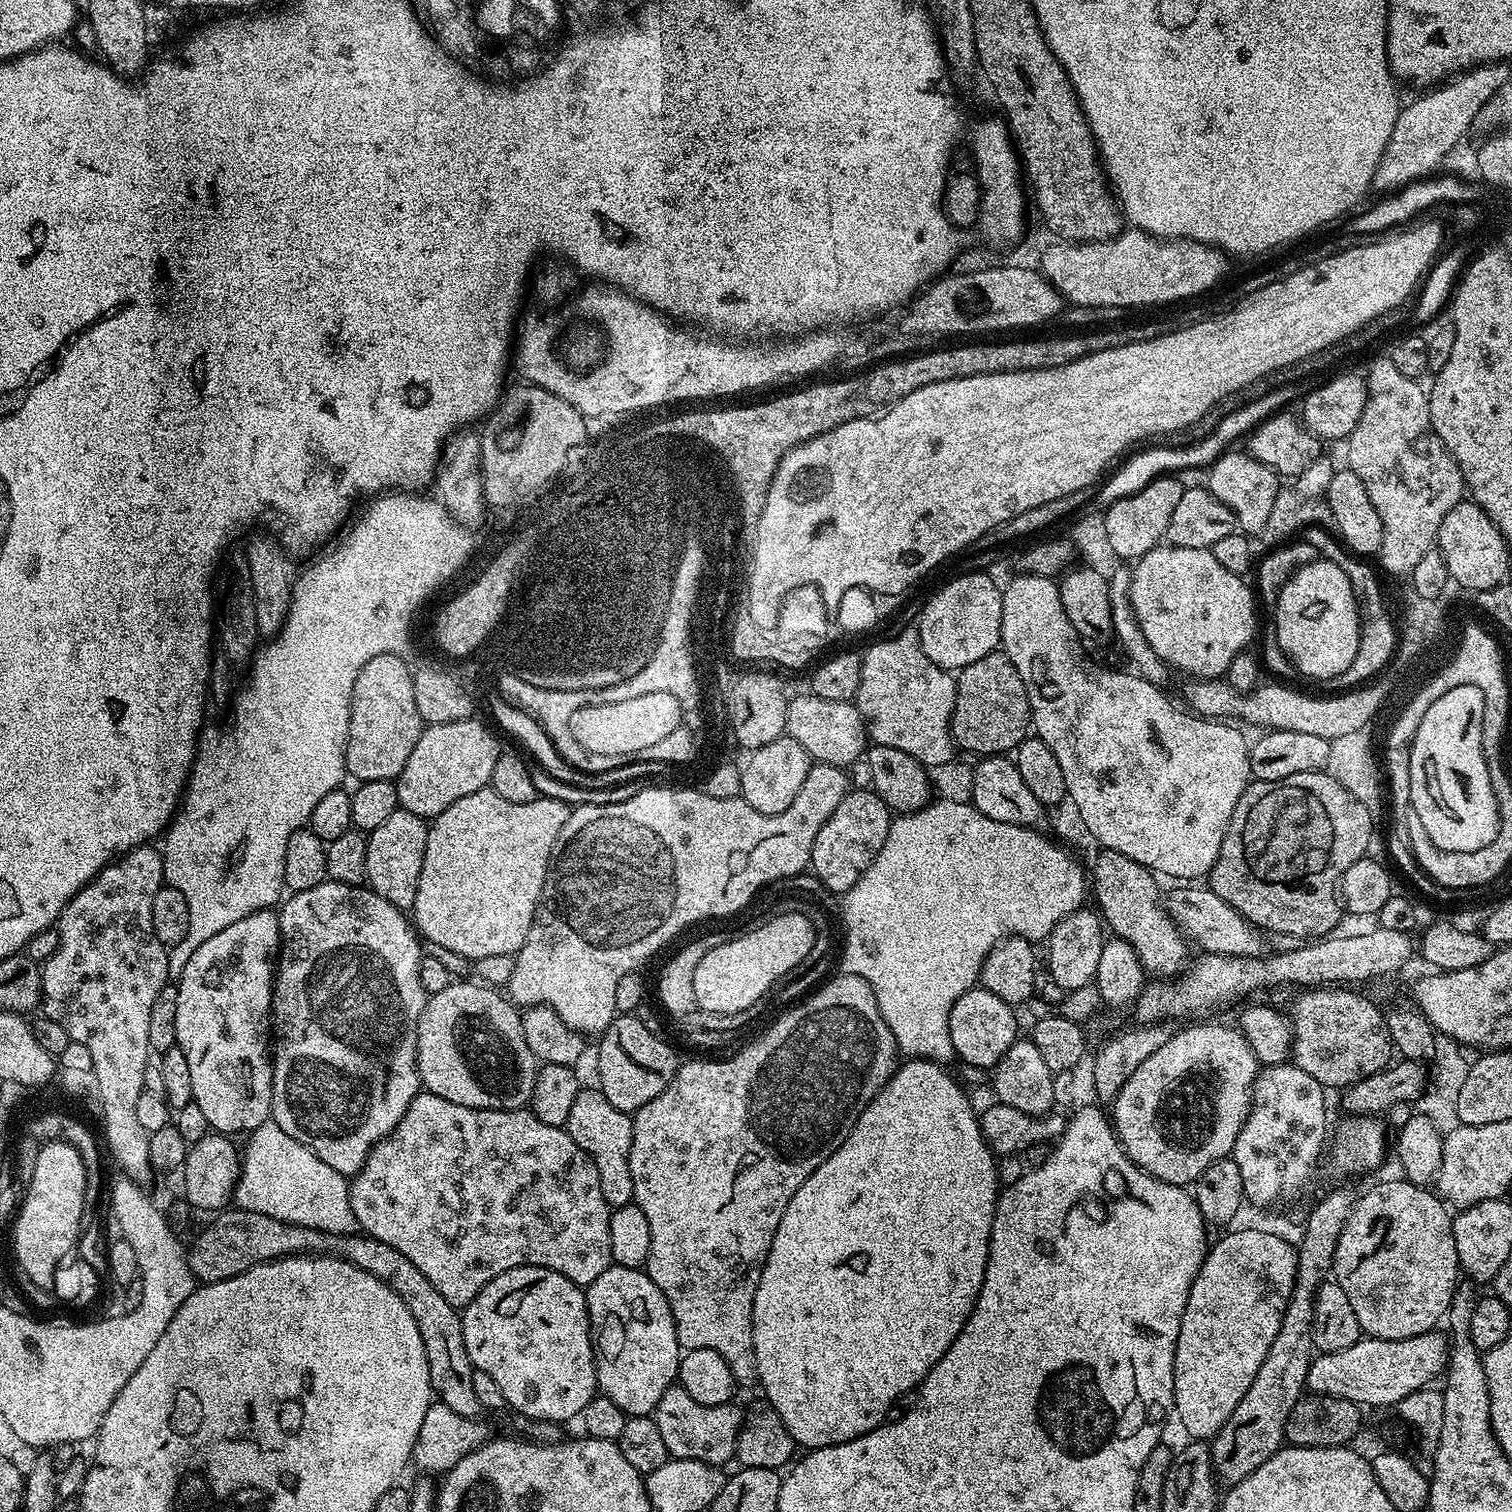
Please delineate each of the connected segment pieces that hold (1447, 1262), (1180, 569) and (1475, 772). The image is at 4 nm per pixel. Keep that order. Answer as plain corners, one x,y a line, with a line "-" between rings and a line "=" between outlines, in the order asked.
1397,1178
1397,1180
1384,1180
1381,1184
1373,1186
1369,1192
1360,1192
1356,1197
1356,1204
1352,1213
1342,1226
1342,1234
1338,1234
1338,1244
1334,1250
1331,1275
1338,1286
1342,1286
1350,1307
1354,1309
1354,1315
1358,1317
1360,1331
1365,1337
1374,1340
1401,1340
1402,1338
1414,1338
1418,1334
1426,1334
1437,1327
1436,1324
1445,1319
1448,1308
1451,1306
1451,1298
1455,1294
1458,1281
1461,1279
1460,1263
1458,1262
1458,1250
1454,1246
1454,1234
1452,1233
1452,1216
1446,1207
1445,1201
1435,1191
1419,1184
1411,1184
1409,1180
=
1161,542
1135,561
1131,574
1130,602
1134,606
1138,626
1142,626
1146,642
1150,642
1150,650
1154,650
1169,669
1177,668
1188,678
1214,680
1223,677
1230,662
1234,662
1236,655
1245,651
1251,645
1248,643
1255,638
1257,597
1249,581
1238,574
1230,574
1230,570
1214,558
1211,550
=
1454,686
1454,690
1446,690
1442,698
1438,698
1430,705
1430,710
1422,714
1422,722
1418,722
1418,734
1414,734
1414,742
1410,750
1410,811
1418,814
1418,819
1422,821
1422,830
1438,846
1447,852
1473,852
1482,850
1482,846
1490,846
1494,842
1494,834
1498,834
1500,825
1500,815
1498,814
1498,802
1494,794
1494,786
1490,786
1490,770
1486,770
1486,758
1482,750
1482,690
1478,686

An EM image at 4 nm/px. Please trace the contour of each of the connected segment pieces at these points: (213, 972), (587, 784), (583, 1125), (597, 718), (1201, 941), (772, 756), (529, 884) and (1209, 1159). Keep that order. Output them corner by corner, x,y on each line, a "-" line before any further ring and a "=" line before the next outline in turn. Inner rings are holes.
265,910
253,912
250,922
235,924
230,926
227,932
214,934
204,947
194,950
190,954
190,962
182,970
176,984
178,994
178,1016
174,1018
176,1027
176,1042
186,1054
186,1063
190,1066
190,1083
194,1086
192,1098
195,1104
206,1114
206,1122
209,1129
215,1130
220,1134
233,1134
232,1132
242,1132
249,1134
264,1120
269,1119
272,1114
272,1058
270,1055
270,1021
272,1018
272,985
274,983
274,973
277,966
278,953
280,950
280,917
275,911
=
496,698
492,704
492,716
521,744
519,747
523,749
525,753
533,761
537,760
554,779
560,784
569,784
572,788
581,788
584,792
593,792
593,794
599,794
604,789
604,784
620,784
620,780
634,780
634,776
638,782
643,782
646,778
644,772
656,772
656,768
663,766
665,761
663,760
646,760
644,762
634,762
630,765
619,766
617,772
608,770
608,774
604,773
586,773
580,769
576,769
574,766
570,766
570,762
566,762
566,758
562,758
561,754
558,754
558,750
551,742
551,738
546,734
546,730
538,721
531,716
530,713
524,711
521,707
508,703
507,700
=
585,1087
574,1100
566,1125
570,1138
592,1159
602,1182
602,1194
608,1207
621,1208
634,1201
634,1178
630,1178
630,1146
632,1145
632,1116
610,1106
610,1102
595,1087
=
646,693
626,702
586,706
575,710
570,717
569,730
578,742
591,753
632,754
638,748
656,745
682,724
683,712
677,698
666,693
=
1176,886
1169,896
1167,893
1165,899
1165,908
1189,941
1195,944
1196,940
1200,950
1213,956
1258,956
1265,951
1265,937
1261,929
1238,914
1234,906
1222,902
1222,898
1218,898
1218,894
1214,894
1211,888
1196,887
1200,886
=
786,734
779,736
774,742
766,742
766,746
748,754
740,769
742,786
739,797
754,806
758,814
782,814
782,810
798,798
798,790
802,790
802,782
806,782
806,774
813,763
812,757
798,746
798,742
794,742
794,738
=
491,786
466,794
466,798
458,798
454,806
446,806
446,810
428,824
426,858
422,858
422,878
418,878
418,898
414,898
414,906
410,909
417,933
425,941
428,939
472,962
494,954
512,956
519,952
536,918
554,842
558,834
562,834
562,826
566,826
569,811
570,804
552,796
541,795
534,802
506,802
506,798
498,798
=
1196,1022
1181,1027
1184,1028
1181,1032
1180,1029
1173,1031
1166,1046
1158,1046
1158,1050
1126,1078
1110,1104
1110,1120
1124,1153
1142,1171
1167,1184
1195,1185
1202,1170
1231,1157
1234,1142
1252,1107
1252,1083
1256,1080
1258,1061
1250,1042
1246,1042
1239,1027
1208,1023
1212,1022

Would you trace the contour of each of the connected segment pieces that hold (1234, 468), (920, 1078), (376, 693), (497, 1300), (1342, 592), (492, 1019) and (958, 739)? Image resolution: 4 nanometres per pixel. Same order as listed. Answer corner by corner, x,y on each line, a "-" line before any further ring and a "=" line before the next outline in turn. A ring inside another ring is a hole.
1236,451
1225,452
1207,469
1206,487
1214,494
1214,498
1218,498
1218,502
1230,506
1230,510
1236,516
1239,531
1256,538
1259,537
1262,526
1266,526
1270,510
1274,510
1274,498
1278,498
1282,480
1270,466
1254,459
1247,451
=
905,1059
897,1067
896,1074
888,1079
883,1090
869,1102
868,1108
858,1118
854,1130
850,1130
846,1142
842,1142
842,1146
838,1146
838,1150
834,1150
834,1154
830,1154
830,1158
826,1158
826,1162
822,1162
822,1166
818,1166
818,1170
814,1170
814,1174
810,1174
810,1178
806,1178
806,1182
802,1182
802,1186
798,1186
798,1194
794,1194
794,1198
790,1198
790,1206
786,1206
786,1214
782,1214
782,1222
778,1222
778,1234
774,1234
774,1242
768,1251
768,1257
762,1270
762,1278
758,1282
758,1290
754,1290
754,1306
752,1307
754,1358
758,1362
758,1388
759,1391
764,1391
763,1399
776,1411
778,1418
782,1418
786,1430
801,1449
811,1450
850,1442
854,1438
866,1435
867,1432
873,1432
875,1428
885,1423
888,1420
888,1412
893,1408
896,1400
902,1398
902,1394
919,1389
920,1384
926,1378
926,1374
930,1374
930,1370
940,1361
942,1354
946,1354
946,1350
950,1350
954,1338
958,1338
958,1334
962,1334
962,1326
966,1326
966,1322
976,1305
976,1299
980,1296
986,1266
988,1265
988,1239
992,1237
996,1202
1002,1183
1000,1184
1000,1176
996,1173
997,1157
988,1147
987,1142
984,1141
977,1109
972,1109
967,1094
960,1089
959,1082
948,1071
949,1069
945,1065
936,1064
933,1060
=
378,654
362,666
358,682
354,682
354,694
350,706
350,730
344,767
353,781
395,781
406,758
418,746
418,738
425,730
425,722
418,714
418,702
414,702
413,669
408,669
404,656
=
529,1264
514,1270
506,1270
506,1274
498,1274
494,1282
490,1282
481,1290
478,1298
468,1303
467,1308
463,1309
460,1321
462,1322
462,1338
466,1338
466,1354
470,1354
473,1369
482,1374
490,1374
490,1378
494,1378
494,1382
502,1389
502,1395
506,1397
508,1408
511,1411
514,1410
513,1413
527,1416
529,1420
565,1422
564,1420
572,1420
575,1416
577,1419
583,1413
585,1406
598,1395
596,1362
592,1354
592,1331
588,1321
588,1297
585,1289
581,1285
570,1282
570,1278
554,1270
546,1270
542,1266
530,1266
=
1312,558
1309,564
1301,563
1292,577
1284,583
1274,605
1276,611
1276,640
1288,660
1304,676
1312,680
1335,681
1338,674
1350,670
1354,658
1360,653
1360,626
1354,590
1350,578
1334,562
=
453,982
446,990
438,990
438,994
427,997
416,1027
416,1069
421,1085
438,1098
446,1098
446,1102
458,1102
458,1106
486,1110
527,1109
534,1094
538,1061
530,1046
526,1046
521,1013
507,995
500,993
499,996
495,987
475,983
=
991,652
986,658
978,658
978,662
959,669
952,711
952,738
957,749
977,752
980,758
1011,753
1029,735
1031,723
1026,686
1005,652

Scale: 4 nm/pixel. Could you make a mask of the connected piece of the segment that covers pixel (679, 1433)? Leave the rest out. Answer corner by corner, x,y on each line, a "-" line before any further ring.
679,1386
668,1388
666,1394
662,1394
662,1398
658,1398
654,1419
663,1440
666,1442
669,1457
673,1460
697,1460
717,1466
727,1465
727,1460
731,1461
736,1455
738,1434
740,1427
744,1425
745,1417
745,1413
739,1412
734,1405
735,1403
729,1402
722,1406
702,1406
702,1402
694,1402
694,1398
690,1398
690,1394
686,1394
684,1388

